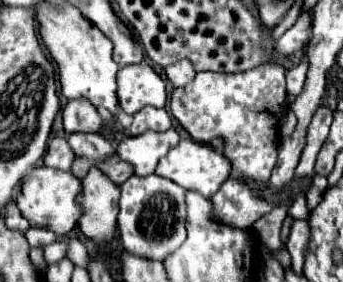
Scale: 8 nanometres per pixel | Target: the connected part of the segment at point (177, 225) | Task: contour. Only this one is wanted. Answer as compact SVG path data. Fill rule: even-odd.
M157 174L145 178L131 176L129 180L125 180L125 184L121 184L119 216L117 216L117 230L123 248L127 252L151 260L163 260L167 252L177 250L185 240L183 198L185 198L185 188Z

